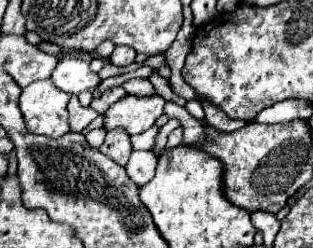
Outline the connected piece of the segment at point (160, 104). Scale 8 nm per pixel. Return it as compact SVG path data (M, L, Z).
M158 93L146 95L146 97L124 95L108 109L104 129L110 131L114 127L124 127L130 135L142 133L150 129L154 121L162 115L164 105L166 101Z

